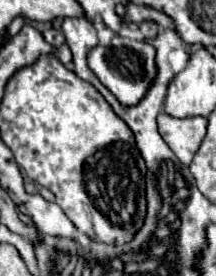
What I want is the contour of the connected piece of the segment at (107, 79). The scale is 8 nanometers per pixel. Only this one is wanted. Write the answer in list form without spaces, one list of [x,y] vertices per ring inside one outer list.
[[[117,34],[112,39],[111,47],[113,49],[125,48],[141,57],[139,71],[131,73],[131,71],[127,69],[129,65],[121,67],[121,65],[113,63],[113,61],[107,61],[105,47],[101,47],[101,45],[95,47],[95,49],[89,53],[89,57],[87,57],[89,67],[91,67],[91,71],[101,79],[101,83],[103,83],[103,85],[105,85],[105,87],[107,87],[107,89],[109,89],[109,91],[111,91],[123,105],[137,105],[137,103],[143,99],[143,95],[147,93],[147,89],[151,87],[151,81],[155,79],[155,49],[153,49],[147,42],[122,38]]]

